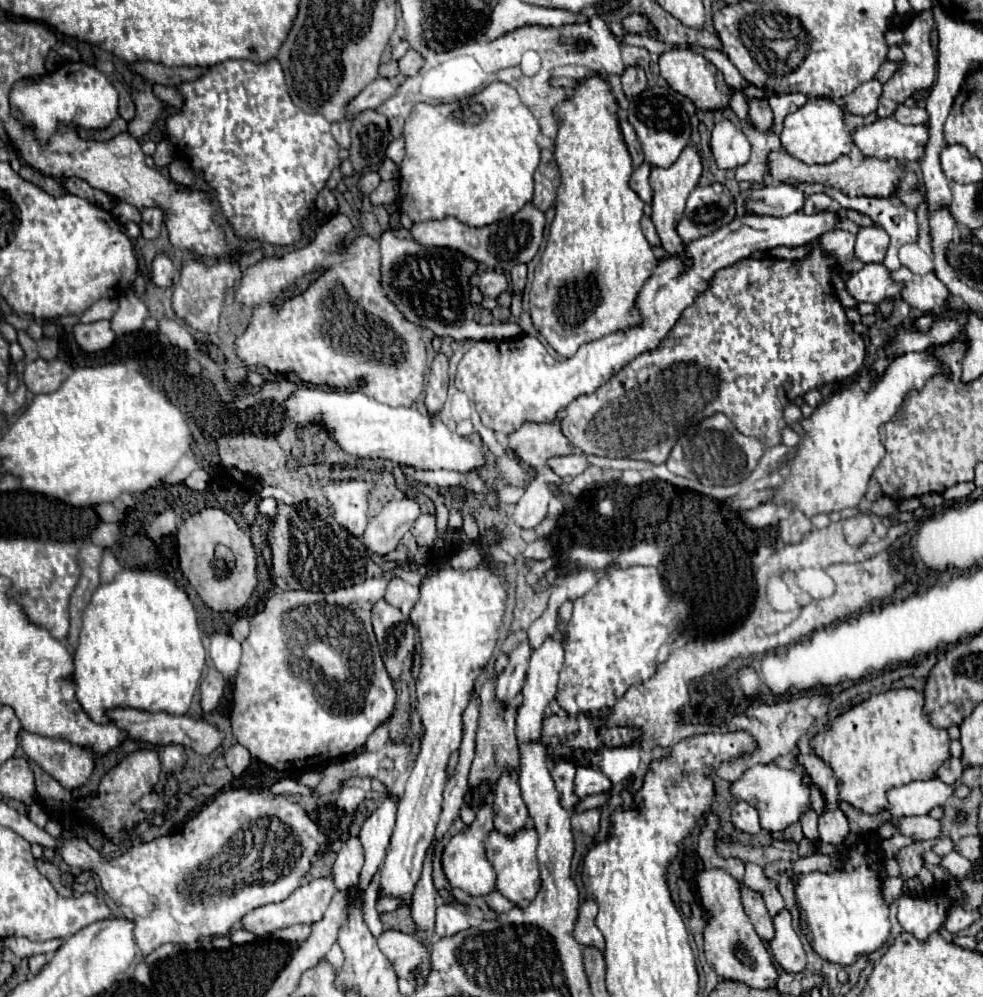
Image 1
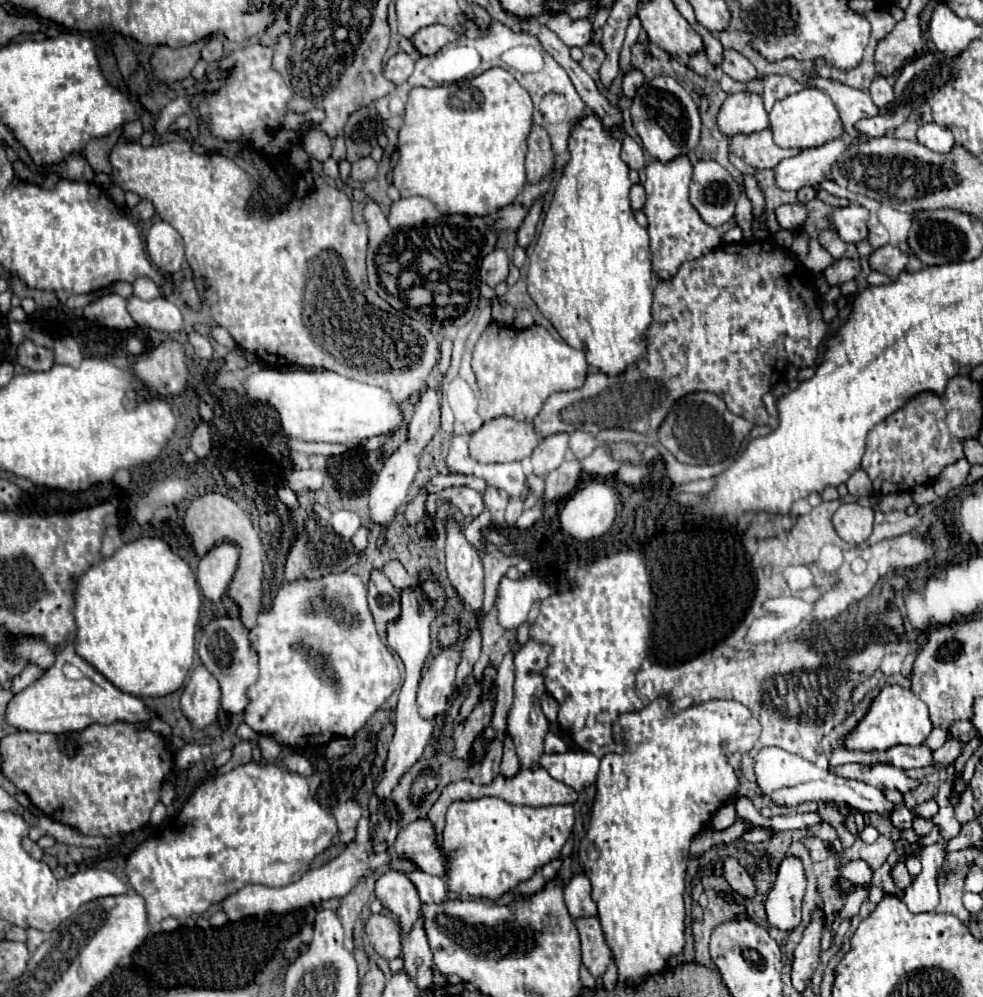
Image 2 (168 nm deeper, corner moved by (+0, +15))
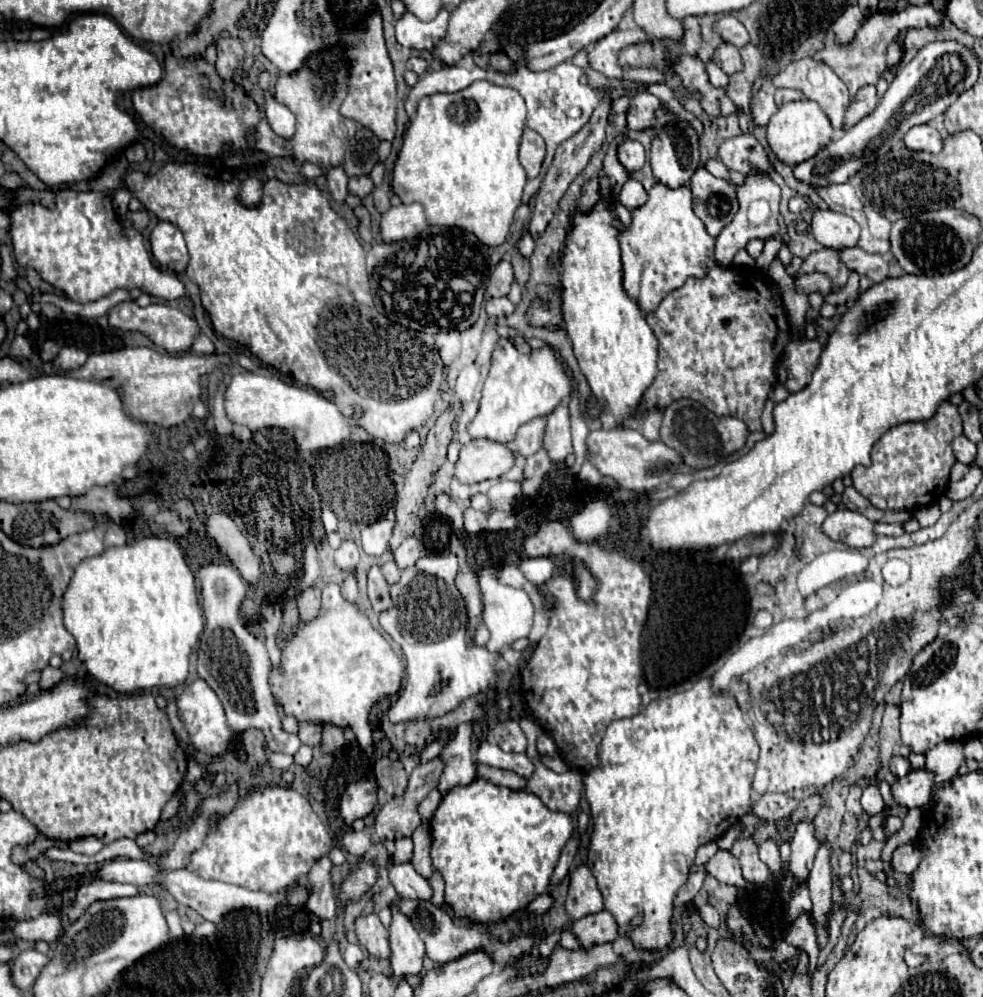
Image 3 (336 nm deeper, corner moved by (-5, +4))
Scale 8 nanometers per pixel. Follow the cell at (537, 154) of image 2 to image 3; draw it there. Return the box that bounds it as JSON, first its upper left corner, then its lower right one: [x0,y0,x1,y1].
[518,128,546,178]

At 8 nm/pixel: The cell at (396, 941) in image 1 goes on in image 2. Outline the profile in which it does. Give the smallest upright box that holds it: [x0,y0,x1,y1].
[367,915,403,959]

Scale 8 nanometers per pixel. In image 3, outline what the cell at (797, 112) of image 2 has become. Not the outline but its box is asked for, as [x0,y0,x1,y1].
[766,100,834,166]

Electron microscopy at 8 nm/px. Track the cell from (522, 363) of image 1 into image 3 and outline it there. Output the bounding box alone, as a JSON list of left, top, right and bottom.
[466,338,574,444]

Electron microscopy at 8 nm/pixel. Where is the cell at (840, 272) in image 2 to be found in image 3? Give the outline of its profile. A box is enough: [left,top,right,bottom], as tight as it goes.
[794,272,830,296]

